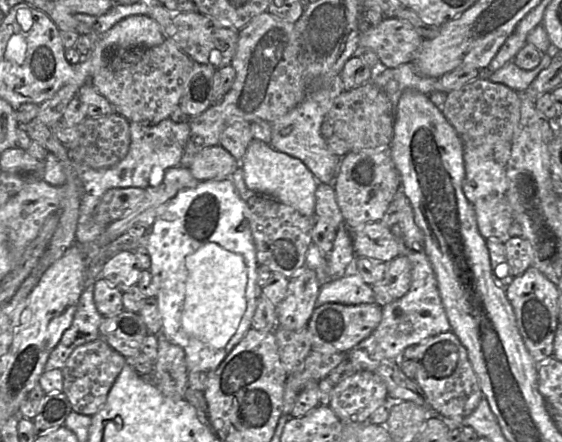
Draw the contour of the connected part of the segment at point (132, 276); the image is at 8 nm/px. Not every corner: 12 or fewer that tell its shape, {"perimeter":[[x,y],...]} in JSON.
{"perimeter":[[122,250],[104,261],[101,277],[124,291],[138,283],[135,252]]}

